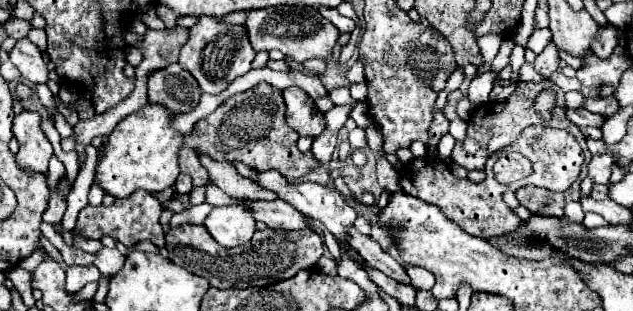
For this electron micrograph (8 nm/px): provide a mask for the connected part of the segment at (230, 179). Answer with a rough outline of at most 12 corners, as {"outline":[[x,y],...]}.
{"outline":[[200,156],[210,180],[238,200],[278,200],[234,164]]}

